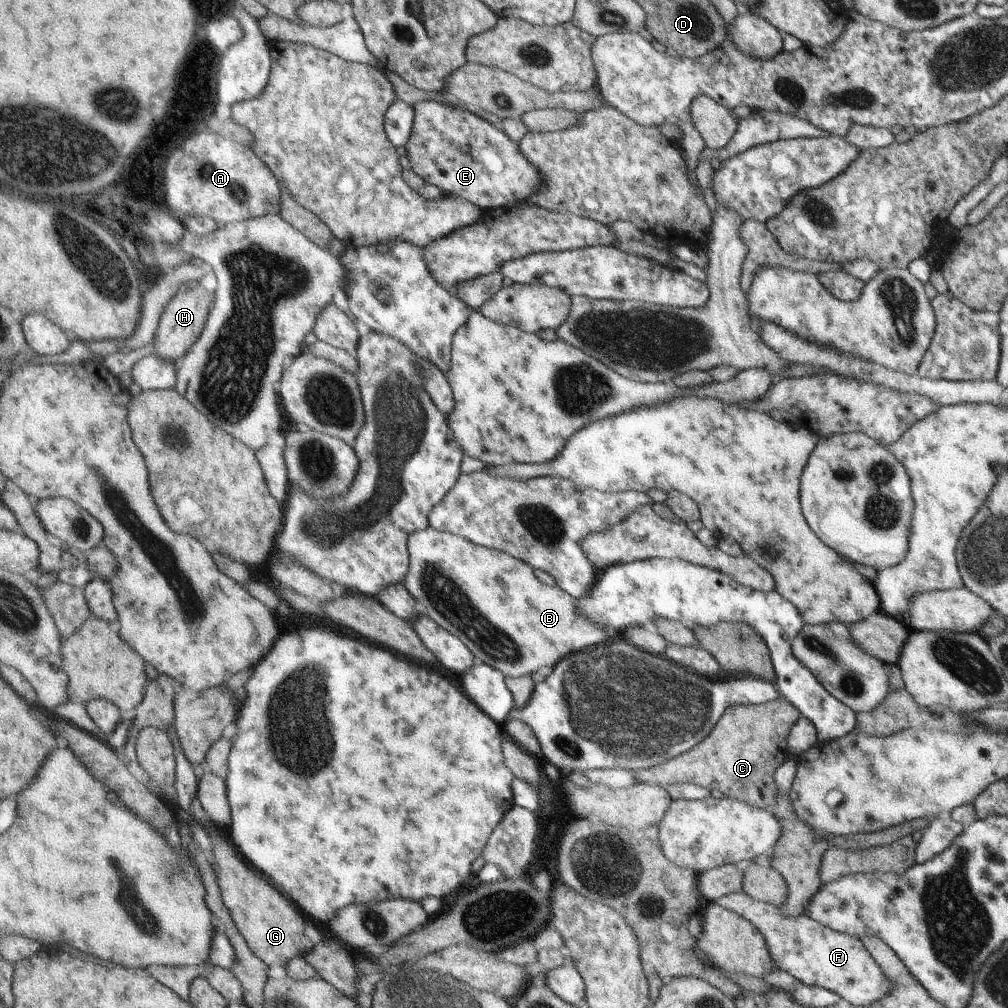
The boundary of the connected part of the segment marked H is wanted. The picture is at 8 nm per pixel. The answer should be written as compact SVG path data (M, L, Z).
M199 279L190 280L186 285L185 289L180 289L166 304L155 330L155 355L175 361L176 364L185 353L188 353L188 350L204 331L205 322L209 318L209 312L211 312L214 301L209 294L209 290Z

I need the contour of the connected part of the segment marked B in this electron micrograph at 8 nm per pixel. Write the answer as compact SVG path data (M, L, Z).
M425 527L419 531L413 531L413 536L409 536L408 560L413 560L413 564L408 564L409 580L405 580L405 584L402 585L408 589L408 593L414 598L416 606L419 607L419 614L428 616L431 620L436 621L441 628L458 637L469 648L474 658L479 658L491 668L497 669L505 677L517 678L523 676L523 674L531 674L539 666L551 668L559 658L563 659L565 654L571 654L571 652L577 652L577 650L583 651L588 647L595 647L609 640L605 629L600 627L599 623L590 623L589 619L576 611L576 600L569 596L569 593L566 593L564 589L560 589L557 585L543 584L533 575L533 569L528 564L513 558L503 551L496 551L495 549L475 544L465 537L458 537L450 532Z

